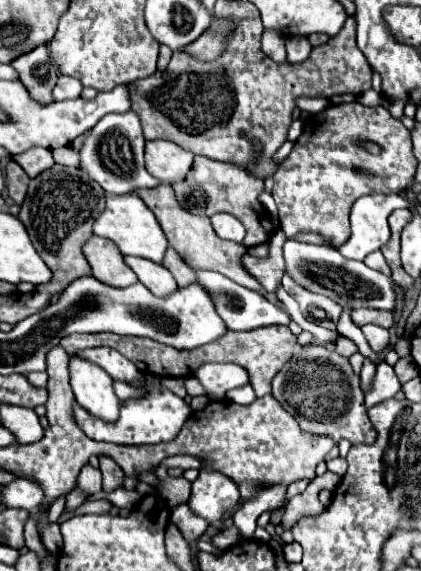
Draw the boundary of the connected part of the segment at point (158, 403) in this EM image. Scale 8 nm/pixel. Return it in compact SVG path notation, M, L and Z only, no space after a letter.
M159 385L159 393L155 397L147 397L147 401L123 401L121 403L121 417L113 423L103 421L99 417L91 415L76 401L73 404L73 413L77 425L95 441L111 441L119 445L143 445L143 443L163 443L175 439L179 429L185 425L185 421L191 415L191 405Z

